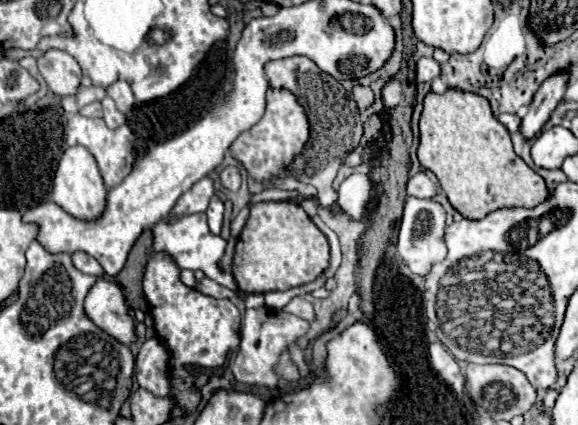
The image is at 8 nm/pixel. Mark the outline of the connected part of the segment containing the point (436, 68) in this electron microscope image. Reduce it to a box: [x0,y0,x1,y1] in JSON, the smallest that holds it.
[416,57,440,81]

